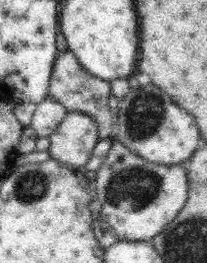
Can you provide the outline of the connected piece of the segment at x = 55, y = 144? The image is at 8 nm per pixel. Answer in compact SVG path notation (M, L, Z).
M67 112L49 137L51 157L75 170L84 169L99 140L94 118L80 112Z

